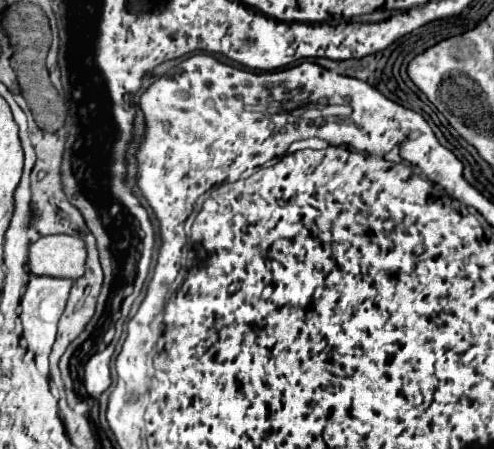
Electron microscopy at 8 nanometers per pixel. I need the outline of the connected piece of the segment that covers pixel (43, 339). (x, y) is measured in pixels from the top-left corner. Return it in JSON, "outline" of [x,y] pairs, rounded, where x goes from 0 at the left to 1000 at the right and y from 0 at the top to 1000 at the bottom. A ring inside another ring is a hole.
{"outline":[[[63,617],[55,648],[43,666],[43,715],[47,715],[47,751],[55,755],[55,773],[67,786],[103,786],[119,706],[132,693],[132,675],[140,661],[148,626],[140,621],[111,621],[111,617]]]}

